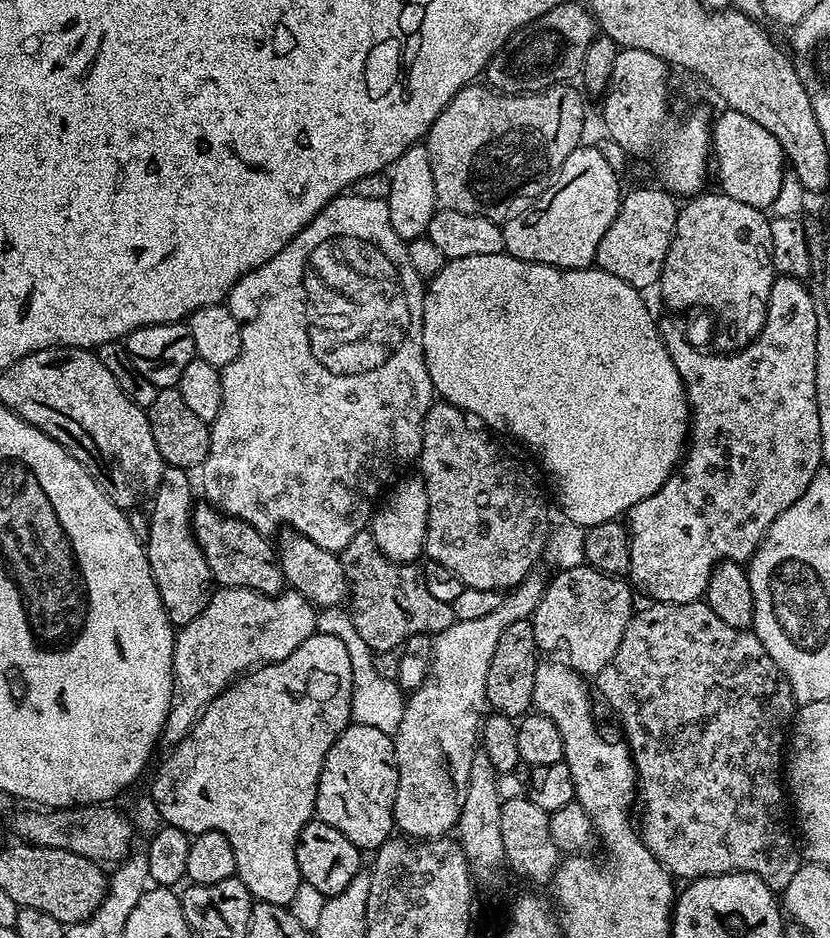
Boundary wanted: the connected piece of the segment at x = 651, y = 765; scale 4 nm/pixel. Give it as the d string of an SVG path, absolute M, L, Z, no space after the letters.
M700 600L689 604L652 602L647 606L649 608L644 608L641 612L639 609L633 615L612 660L594 676L595 691L597 693L600 691L605 702L616 711L616 716L624 727L623 739L632 752L638 796L642 804L644 800L644 821L639 821L638 824L638 831L644 838L644 844L661 866L672 873L673 877L680 879L681 876L681 881L691 882L697 880L699 876L717 876L727 872L752 872L758 878L762 878L762 882L766 882L766 886L770 886L772 892L782 894L786 886L790 886L794 874L798 874L802 863L802 848L798 843L793 821L790 819L790 804L786 799L786 784L782 779L782 765L786 760L786 737L789 735L790 725L794 720L794 709L798 704L792 694L790 682L782 674L782 670L778 670L769 645L765 641L763 644L755 636L755 631L726 626L726 622L722 622L722 618L718 618L718 614L714 614L714 610L710 610L706 602Z

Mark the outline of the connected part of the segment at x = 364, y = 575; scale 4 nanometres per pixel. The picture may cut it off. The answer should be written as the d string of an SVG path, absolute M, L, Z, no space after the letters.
M365 530L354 534L354 538L350 538L348 545L338 555L348 583L350 604L352 600L350 615L354 622L354 630L358 630L358 635L361 636L362 642L366 642L366 646L370 646L373 653L391 652L399 649L411 636L425 635L429 638L435 637L436 633L446 630L452 625L454 619L452 605L441 602L439 598L433 598L430 595L423 571L412 562L400 563L392 561L378 547L371 531Z

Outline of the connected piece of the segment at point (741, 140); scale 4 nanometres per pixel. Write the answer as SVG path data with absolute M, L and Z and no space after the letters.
M724 110L720 117L715 117L711 125L712 138L710 141L710 156L714 161L714 180L718 183L719 191L725 196L734 198L738 202L746 202L746 206L754 206L761 210L771 209L774 198L778 198L778 190L782 190L782 182L786 178L786 159L779 140L770 130L754 122L753 118L746 118L745 114Z

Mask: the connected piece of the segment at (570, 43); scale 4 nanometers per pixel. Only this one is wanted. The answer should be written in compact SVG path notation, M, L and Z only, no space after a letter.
M561 2L554 10L546 10L526 26L522 26L492 55L486 69L487 83L495 91L510 96L540 92L552 84L571 81L581 75L586 50L596 40L598 25L583 3Z

